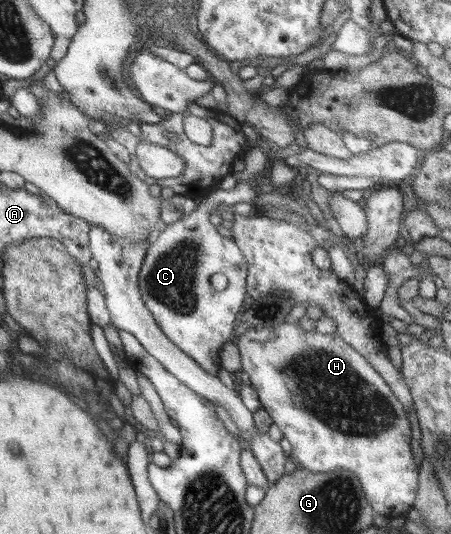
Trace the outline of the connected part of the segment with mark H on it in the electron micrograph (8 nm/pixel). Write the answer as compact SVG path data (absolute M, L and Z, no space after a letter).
M284 322L280 326L252 328L248 332L240 333L234 343L238 347L240 354L241 371L248 374L250 384L255 388L263 410L272 417L273 424L279 426L283 435L289 440L292 448L291 458L297 467L306 468L310 472L334 472L338 469L352 472L361 482L365 495L376 514L382 514L387 518L406 515L414 508L419 485L419 468L414 462L412 446L410 445L410 442L412 442L412 428L410 427L410 421L408 421L408 412L402 406L398 397L394 396L390 384L365 360L364 356L361 356L342 339L328 334L320 334L316 330L305 332L298 323L287 324Z

